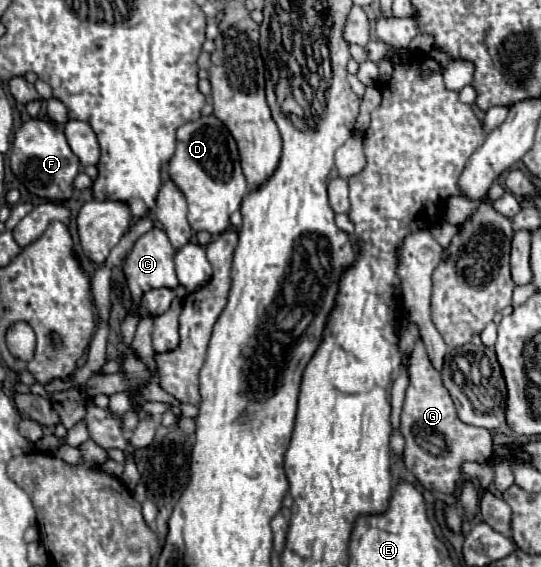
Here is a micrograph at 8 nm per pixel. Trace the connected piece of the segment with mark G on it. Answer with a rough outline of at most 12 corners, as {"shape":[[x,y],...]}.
{"shape":[[417,341],[401,413],[405,465],[455,493],[489,463],[491,433],[459,421]]}

